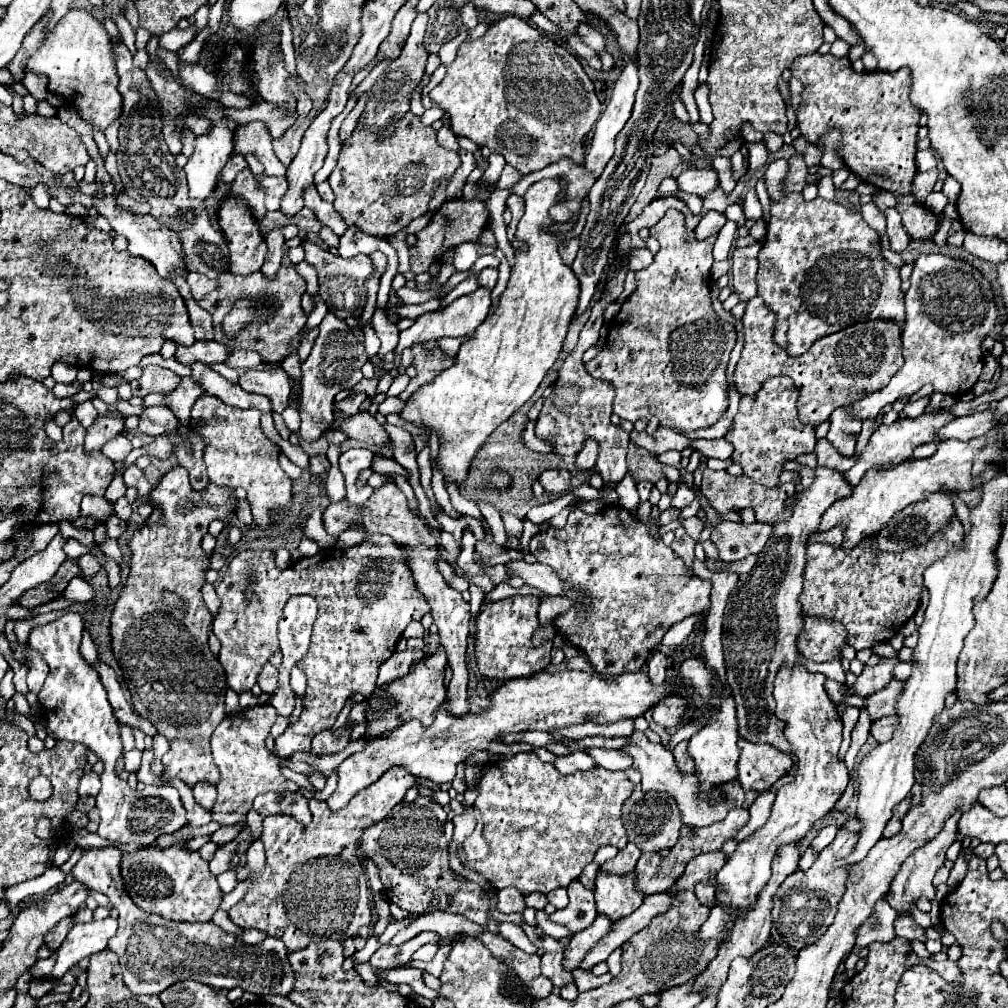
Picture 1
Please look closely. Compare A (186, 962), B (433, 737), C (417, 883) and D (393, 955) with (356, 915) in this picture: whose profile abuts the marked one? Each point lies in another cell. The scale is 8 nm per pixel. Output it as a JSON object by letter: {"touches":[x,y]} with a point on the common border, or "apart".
{"A":{"touches":[281,940]},"B":{"touches":[369,785]},"C":{"touches":[378,821]},"D":"apart"}

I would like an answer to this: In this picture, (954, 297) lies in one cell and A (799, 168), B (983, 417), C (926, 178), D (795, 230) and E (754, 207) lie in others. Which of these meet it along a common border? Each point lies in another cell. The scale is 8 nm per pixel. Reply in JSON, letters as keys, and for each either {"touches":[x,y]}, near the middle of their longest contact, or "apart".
{"A":"apart","B":"apart","C":"apart","D":{"touches":[905,311]},"E":"apart"}

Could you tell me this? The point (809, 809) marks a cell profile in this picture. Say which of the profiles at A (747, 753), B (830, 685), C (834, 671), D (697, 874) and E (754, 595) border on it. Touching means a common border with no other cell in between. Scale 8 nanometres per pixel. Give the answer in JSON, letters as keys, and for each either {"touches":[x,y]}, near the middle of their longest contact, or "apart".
{"A":{"touches":[795,760]},"B":{"touches":[827,692]},"C":{"touches":[811,672]},"D":{"touches":[722,866]},"E":{"touches":[775,701]}}

